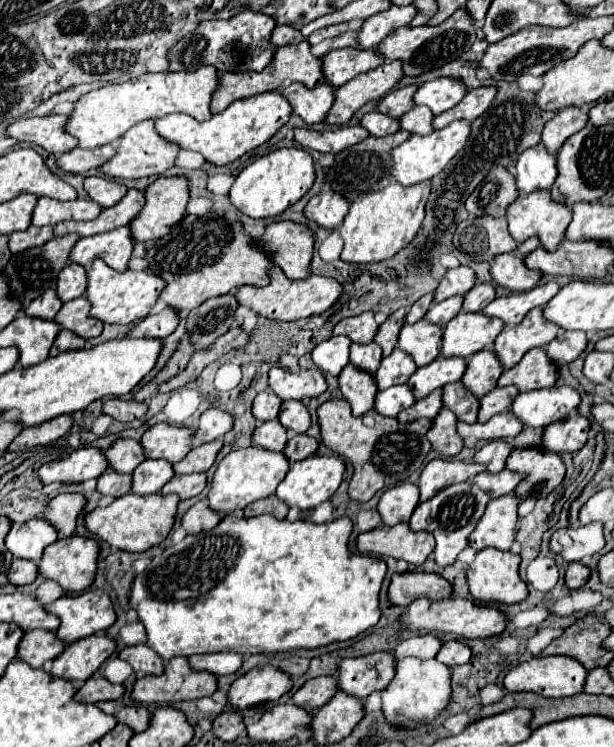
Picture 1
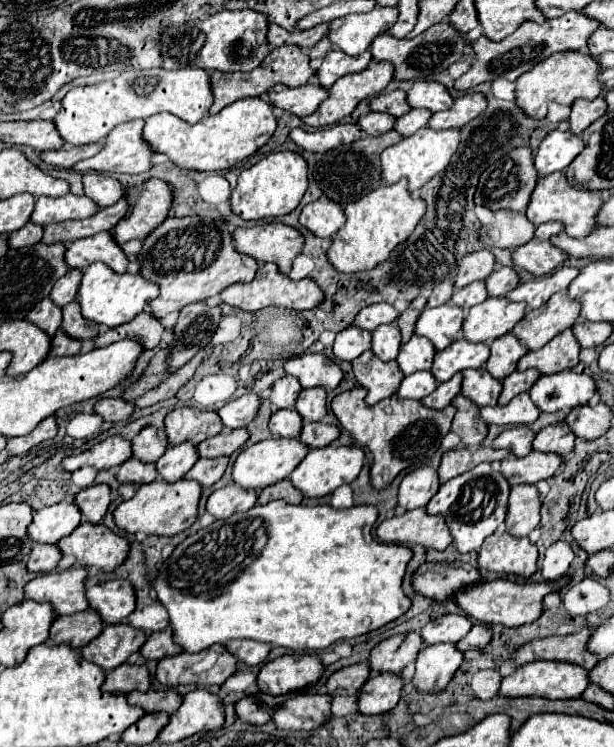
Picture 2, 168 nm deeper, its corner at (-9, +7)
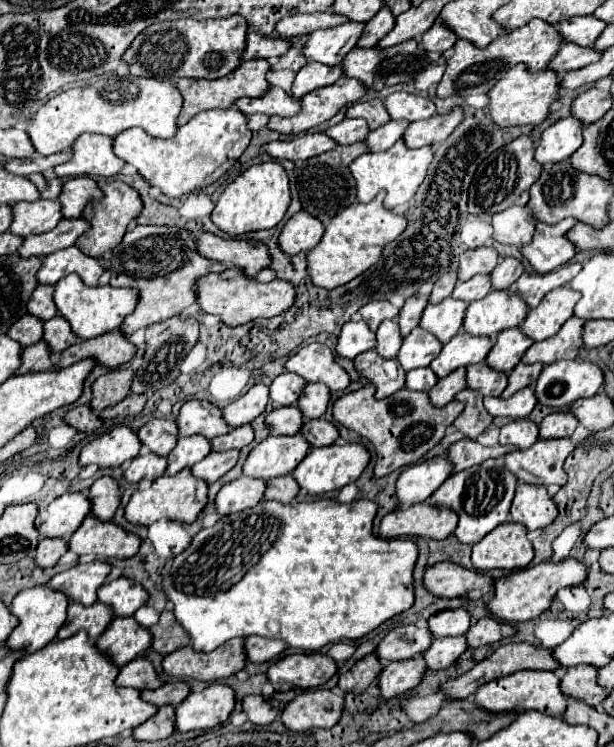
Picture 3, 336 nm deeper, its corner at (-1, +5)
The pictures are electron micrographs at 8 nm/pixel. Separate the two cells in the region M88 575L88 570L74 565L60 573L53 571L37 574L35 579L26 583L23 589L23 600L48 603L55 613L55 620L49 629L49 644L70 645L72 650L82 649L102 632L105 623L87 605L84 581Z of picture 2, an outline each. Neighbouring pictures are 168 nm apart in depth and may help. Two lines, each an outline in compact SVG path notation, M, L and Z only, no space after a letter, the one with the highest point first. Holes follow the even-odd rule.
M76 565L60 573L37 574L26 583L23 600L48 603L55 616L79 613L88 608L84 587L88 575L88 570Z
M90 608L73 615L55 616L49 629L48 643L70 645L72 650L82 649L98 637L104 624Z

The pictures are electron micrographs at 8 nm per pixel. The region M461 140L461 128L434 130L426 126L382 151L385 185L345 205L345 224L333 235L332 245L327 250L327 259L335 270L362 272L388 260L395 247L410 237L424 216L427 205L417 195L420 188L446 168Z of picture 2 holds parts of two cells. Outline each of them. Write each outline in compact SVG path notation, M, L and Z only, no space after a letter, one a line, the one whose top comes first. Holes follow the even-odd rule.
M430 126L423 127L409 137L403 137L398 144L382 151L382 178L385 184L397 183L406 177L409 191L416 195L425 183L446 168L461 140L461 128L434 130Z
M402 177L397 183L374 189L358 201L345 205L345 224L333 235L332 245L327 250L327 259L333 268L341 273L373 269L379 263L387 261L395 247L410 237L424 216L426 208L426 202L409 191L406 177Z

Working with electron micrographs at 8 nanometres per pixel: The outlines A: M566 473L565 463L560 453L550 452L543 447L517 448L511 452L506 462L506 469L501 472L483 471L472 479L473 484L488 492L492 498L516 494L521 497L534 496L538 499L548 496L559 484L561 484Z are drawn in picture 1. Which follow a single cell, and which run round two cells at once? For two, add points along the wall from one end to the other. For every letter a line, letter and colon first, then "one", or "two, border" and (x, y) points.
A: two, border (506, 469), (517, 471), (523, 476), (523, 479), (513, 490), (514, 493)

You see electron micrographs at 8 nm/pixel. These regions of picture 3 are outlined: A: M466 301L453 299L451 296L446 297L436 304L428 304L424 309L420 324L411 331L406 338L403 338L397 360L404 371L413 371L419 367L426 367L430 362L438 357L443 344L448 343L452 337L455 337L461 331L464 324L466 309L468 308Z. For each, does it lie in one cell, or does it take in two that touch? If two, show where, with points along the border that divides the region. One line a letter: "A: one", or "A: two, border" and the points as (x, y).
A: two, border (419, 326), (431, 332), (443, 343)

